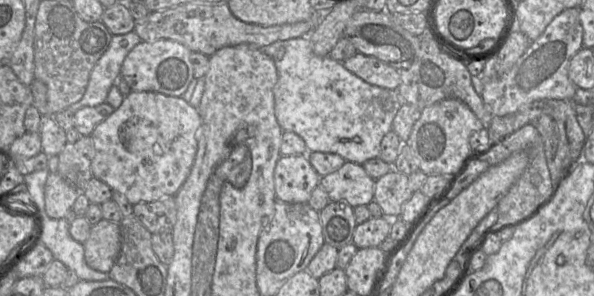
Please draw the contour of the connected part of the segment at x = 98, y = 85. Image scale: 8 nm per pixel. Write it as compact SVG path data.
M133 30L122 35L113 35L108 49L94 65L82 99L68 107L72 112L85 106L94 107L106 102L111 86L119 78L121 67L128 53L142 42Z

